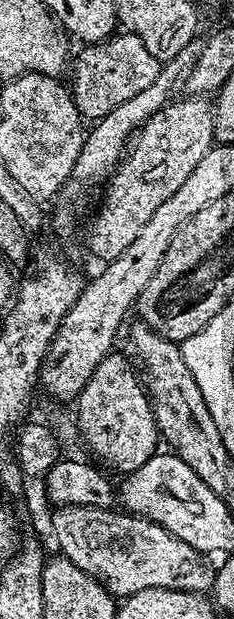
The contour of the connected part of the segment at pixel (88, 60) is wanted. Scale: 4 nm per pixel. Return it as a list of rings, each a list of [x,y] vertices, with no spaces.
[[[113,33],[98,43],[89,43],[79,49],[76,60],[72,59],[70,63],[70,90],[76,108],[85,120],[100,120],[118,105],[130,102],[159,76],[162,68],[161,60],[156,59],[154,53],[150,53],[150,49],[131,33]]]

